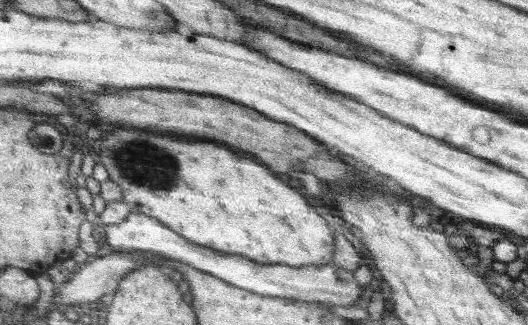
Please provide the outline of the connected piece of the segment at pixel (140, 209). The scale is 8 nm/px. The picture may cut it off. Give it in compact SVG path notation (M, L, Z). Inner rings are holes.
M118 130L118 132L108 133L101 142L102 148L98 149L98 161L102 163L109 174L109 180L115 182L123 192L123 200L129 204L132 212L142 213L150 218L159 220L174 232L182 232L186 240L194 240L196 244L214 248L218 252L226 254L246 256L258 264L287 264L291 267L324 267L332 262L332 252L334 252L334 236L330 232L330 226L326 220L290 186L286 186L282 180L278 180L272 172L268 172L262 164L256 164L246 158L234 156L230 150L218 148L216 144L210 144L210 140L182 140L180 136L174 134L160 134L160 132L148 132L148 130Z

